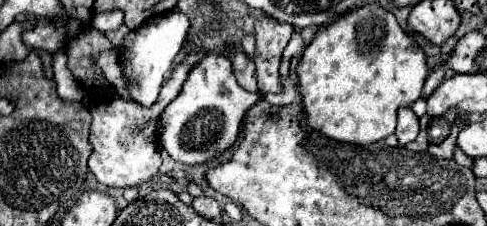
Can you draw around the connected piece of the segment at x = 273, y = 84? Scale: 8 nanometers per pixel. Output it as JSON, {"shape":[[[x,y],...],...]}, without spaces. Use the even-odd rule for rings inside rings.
{"shape":[[[263,17],[255,23],[257,31],[257,53],[253,57],[257,65],[257,79],[259,79],[259,93],[277,93],[281,91],[279,85],[279,63],[281,53],[287,47],[293,25],[279,23],[271,17]]]}

